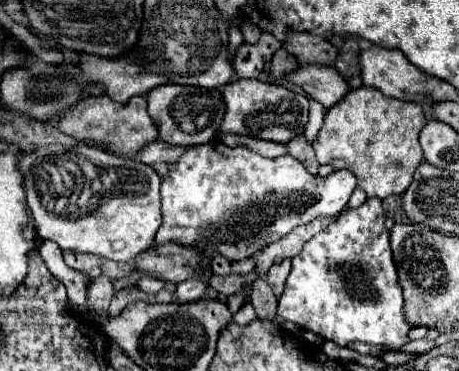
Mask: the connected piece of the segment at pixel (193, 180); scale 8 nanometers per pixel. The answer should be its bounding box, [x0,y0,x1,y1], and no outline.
[155,139,357,261]

